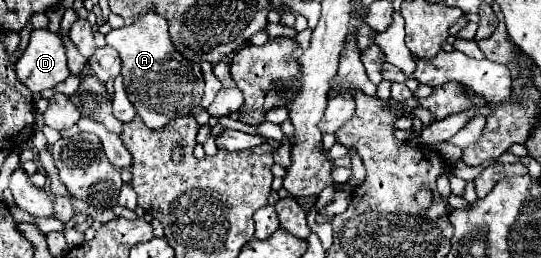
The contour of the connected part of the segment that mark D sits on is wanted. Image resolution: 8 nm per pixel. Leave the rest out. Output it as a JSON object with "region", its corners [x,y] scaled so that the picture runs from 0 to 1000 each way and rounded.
{"region":[[[63,112],[48,198],[30,236],[30,291],[63,360],[122,314],[129,275],[115,143],[89,112]]]}

